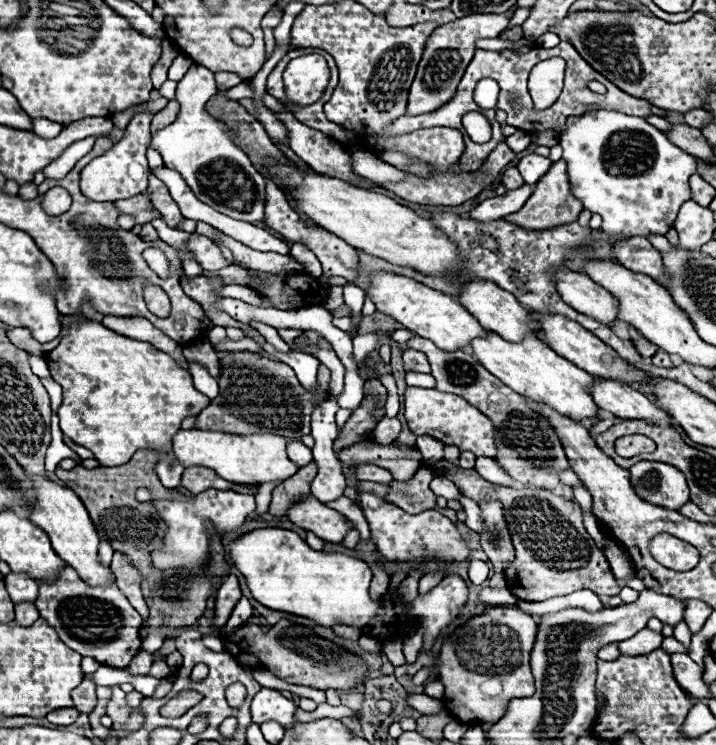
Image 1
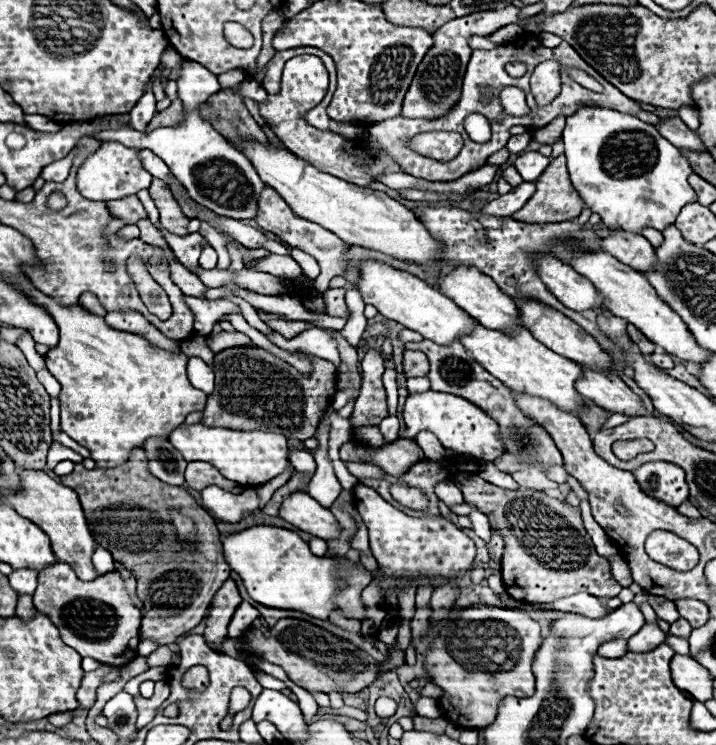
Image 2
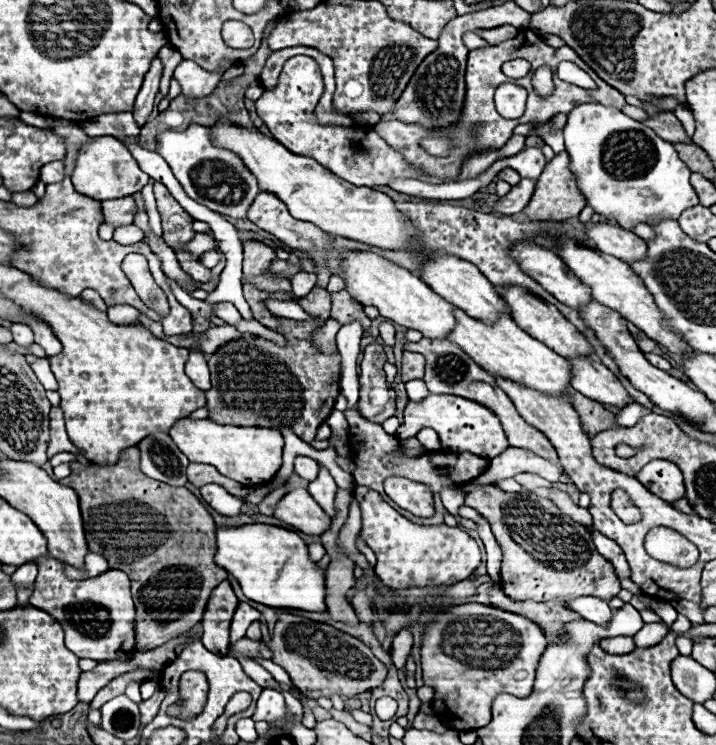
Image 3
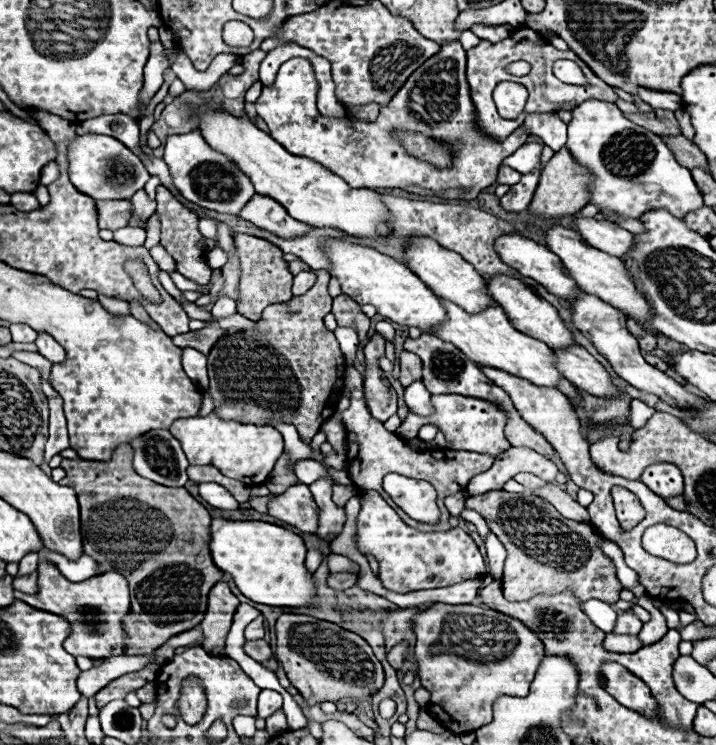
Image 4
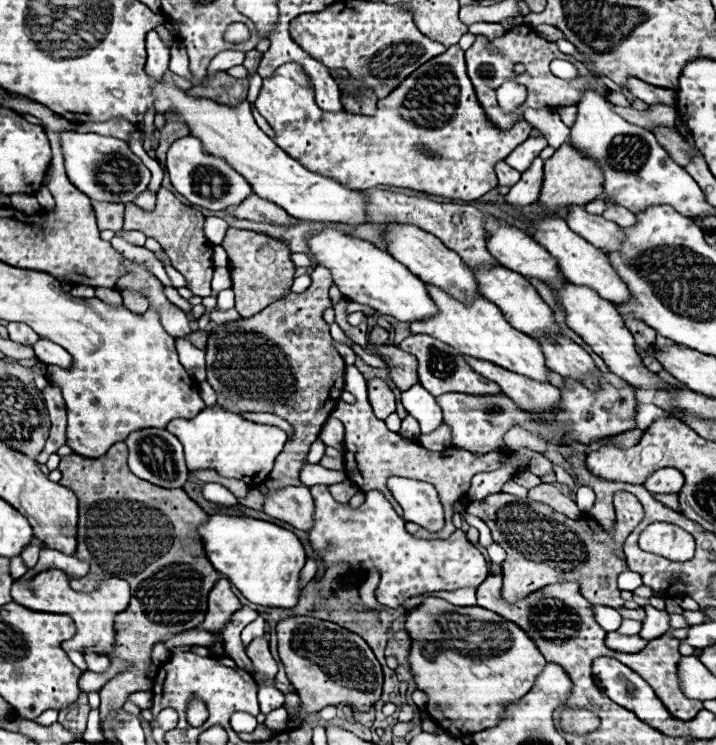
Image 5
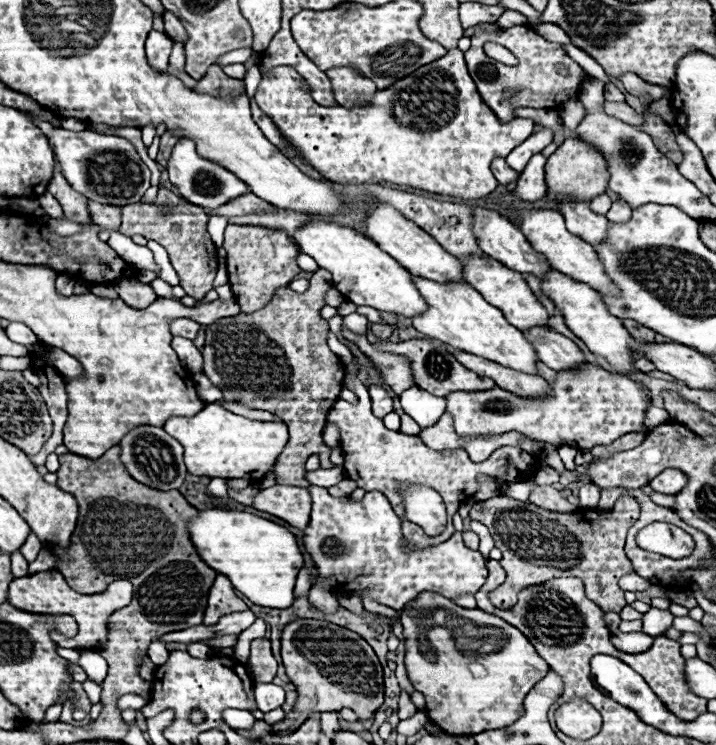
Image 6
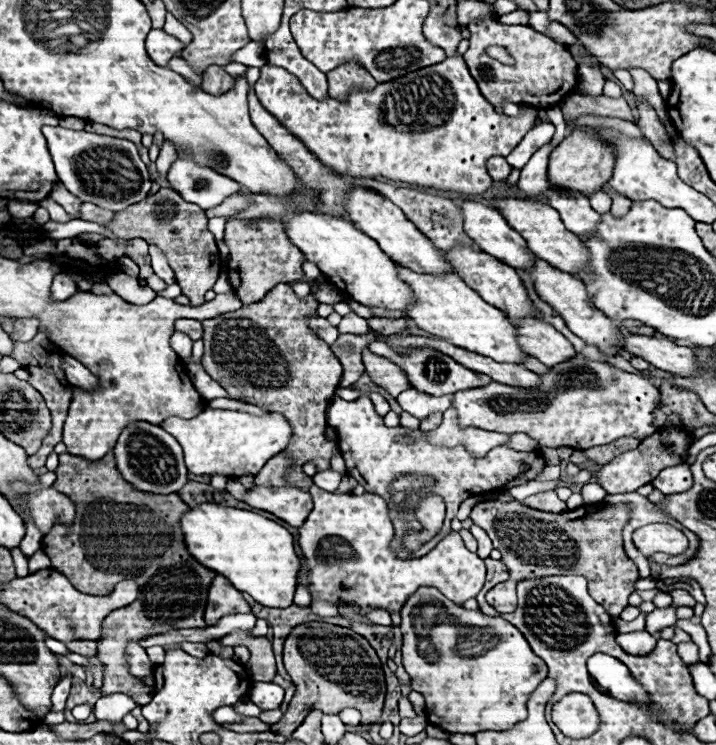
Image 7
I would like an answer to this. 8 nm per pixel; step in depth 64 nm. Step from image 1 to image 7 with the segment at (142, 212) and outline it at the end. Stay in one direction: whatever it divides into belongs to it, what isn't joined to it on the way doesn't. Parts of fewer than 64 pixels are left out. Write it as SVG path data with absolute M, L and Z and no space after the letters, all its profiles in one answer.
M84 202L80 206L80 220L88 220L88 222L96 222L96 224L104 224L108 220L114 218L114 212L110 210L104 210L104 208L98 208L90 202Z

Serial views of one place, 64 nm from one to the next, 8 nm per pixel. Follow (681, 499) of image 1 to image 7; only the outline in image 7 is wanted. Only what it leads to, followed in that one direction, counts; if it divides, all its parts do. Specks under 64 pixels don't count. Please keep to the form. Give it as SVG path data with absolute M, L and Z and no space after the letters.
M680 464L680 466L670 466L664 468L658 478L652 480L652 486L658 488L662 494L680 494L684 490L692 488L692 472L688 470L688 466Z

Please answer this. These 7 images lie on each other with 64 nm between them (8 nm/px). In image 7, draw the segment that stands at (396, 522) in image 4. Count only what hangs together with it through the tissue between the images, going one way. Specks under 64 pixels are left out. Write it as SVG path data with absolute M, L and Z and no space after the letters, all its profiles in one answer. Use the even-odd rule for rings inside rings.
M312 486L310 488L310 494L314 498L314 510L304 520L304 524L298 528L298 546L302 548L302 554L306 558L306 566L308 566L308 572L310 572L308 574L308 580L310 580L308 592L314 598L322 598L326 602L336 604L340 616L346 616L346 618L350 618L354 622L370 622L366 618L366 614L372 612L372 610L378 610L380 608L380 610L386 610L386 612L398 612L402 608L404 600L410 594L414 594L420 586L436 586L452 602L464 604L466 600L476 598L476 594L484 586L484 582L486 582L486 566L484 566L484 560L482 558L488 558L490 556L492 542L490 542L488 534L482 528L478 528L474 524L470 528L470 532L478 540L478 554L480 554L480 558L478 558L478 554L470 552L464 546L460 534L452 530L426 556L422 556L418 560L402 562L402 560L398 560L398 558L392 556L392 550L390 550L392 522L388 518L388 504L380 496L368 494L368 492L364 492L362 496L356 496L356 494L330 494L330 492L320 490L318 486ZM332 538L336 538L338 542L342 540L344 544L348 544L350 550L352 550L352 556L346 556L344 558L338 552L338 544L330 544Z

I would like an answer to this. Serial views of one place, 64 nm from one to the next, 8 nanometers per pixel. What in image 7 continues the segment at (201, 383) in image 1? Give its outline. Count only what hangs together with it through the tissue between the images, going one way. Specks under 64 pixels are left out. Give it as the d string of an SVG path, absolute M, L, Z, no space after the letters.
M174 332L172 338L170 338L170 346L174 348L174 352L176 352L182 360L188 360L188 358L190 358L190 352L192 352L192 338L188 338L188 334Z

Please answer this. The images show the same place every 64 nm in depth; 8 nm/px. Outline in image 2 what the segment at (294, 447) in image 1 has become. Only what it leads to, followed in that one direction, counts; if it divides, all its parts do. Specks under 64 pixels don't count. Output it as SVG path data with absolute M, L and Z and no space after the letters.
M296 450L296 452L292 452L290 462L292 462L294 470L300 472L300 474L308 474L308 476L312 476L312 474L316 472L316 462L314 462L314 456L312 456L310 452Z

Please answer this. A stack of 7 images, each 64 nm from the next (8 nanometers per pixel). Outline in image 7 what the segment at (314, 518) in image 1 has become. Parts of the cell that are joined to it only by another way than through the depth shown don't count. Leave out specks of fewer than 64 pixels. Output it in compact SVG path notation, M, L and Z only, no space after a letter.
M252 486L244 494L244 502L252 508L272 512L280 520L298 528L312 512L312 496L298 488Z

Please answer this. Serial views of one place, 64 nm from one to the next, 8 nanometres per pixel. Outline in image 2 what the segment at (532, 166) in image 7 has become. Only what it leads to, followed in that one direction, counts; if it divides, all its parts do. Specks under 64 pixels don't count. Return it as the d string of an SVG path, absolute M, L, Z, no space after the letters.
M522 182L520 186L512 188L508 194L500 196L498 200L492 200L482 214L490 214L490 216L512 216L514 212L518 212L528 198L532 198L534 194L534 182Z

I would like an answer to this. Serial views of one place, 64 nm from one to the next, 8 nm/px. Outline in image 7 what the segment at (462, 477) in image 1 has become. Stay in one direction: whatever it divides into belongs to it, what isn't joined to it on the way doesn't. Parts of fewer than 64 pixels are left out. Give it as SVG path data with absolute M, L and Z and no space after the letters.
M488 500L474 506L470 518L476 526L486 530L494 548L502 552L502 562L508 566L510 580L496 584L486 600L500 614L516 610L516 582L522 578L580 574L588 580L590 596L606 608L610 616L620 616L628 606L628 596L636 590L636 564L626 556L622 546L622 528L628 522L624 506L588 504L564 514L548 514L532 510L520 502Z

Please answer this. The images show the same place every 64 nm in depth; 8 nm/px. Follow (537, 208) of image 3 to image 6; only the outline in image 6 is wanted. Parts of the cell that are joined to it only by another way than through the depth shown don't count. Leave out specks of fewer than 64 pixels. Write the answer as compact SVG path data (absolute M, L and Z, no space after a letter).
M572 136L566 138L558 150L546 162L546 186L548 196L556 198L574 198L574 200L592 200L598 194L606 192L608 186L608 166L606 158L588 142Z

